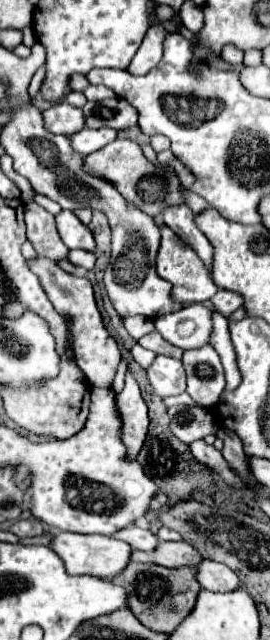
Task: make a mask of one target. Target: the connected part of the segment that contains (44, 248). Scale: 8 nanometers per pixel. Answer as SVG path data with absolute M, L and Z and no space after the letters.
M36 202L26 204L26 226L28 226L28 240L36 248L40 256L46 256L54 262L64 260L68 254L68 248L58 236L54 216L38 206Z

